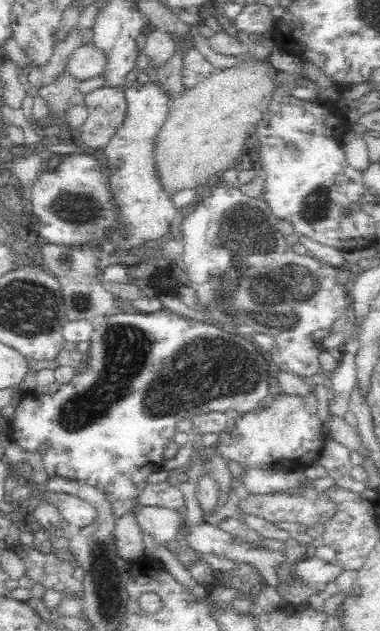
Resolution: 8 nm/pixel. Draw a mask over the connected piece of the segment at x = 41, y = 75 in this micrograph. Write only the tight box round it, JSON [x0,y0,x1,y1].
[24,29,82,91]

